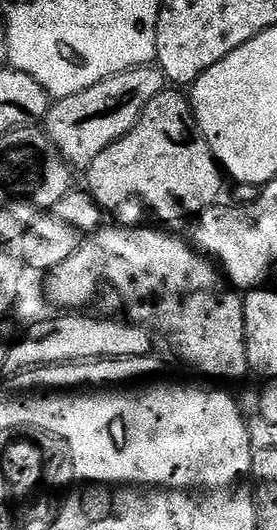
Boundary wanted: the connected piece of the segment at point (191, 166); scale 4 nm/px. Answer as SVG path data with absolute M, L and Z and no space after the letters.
M165 88L141 112L137 124L121 140L109 144L97 160L85 168L87 174L86 193L99 205L104 215L111 214L121 226L146 226L148 224L171 224L182 218L198 216L220 200L225 175L213 156L205 136L199 130L195 114L186 93L175 88Z

